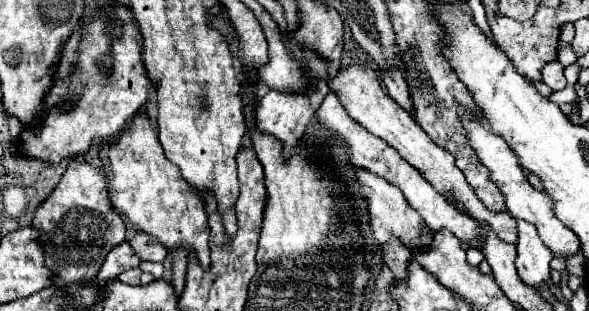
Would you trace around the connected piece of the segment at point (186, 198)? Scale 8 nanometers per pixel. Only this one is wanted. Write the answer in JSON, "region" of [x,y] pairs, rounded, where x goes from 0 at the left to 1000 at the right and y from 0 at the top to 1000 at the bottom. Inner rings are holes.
{"region":[[[234,357],[221,408],[207,421],[197,460],[177,460],[170,473],[170,511],[183,576],[183,621],[194,672],[211,691],[231,736],[261,756],[285,807],[312,794],[319,814],[333,814],[340,852],[357,852],[357,730],[346,672],[346,640],[326,595],[319,595],[306,556],[278,498],[268,453],[268,421],[258,402],[248,357]]]}

